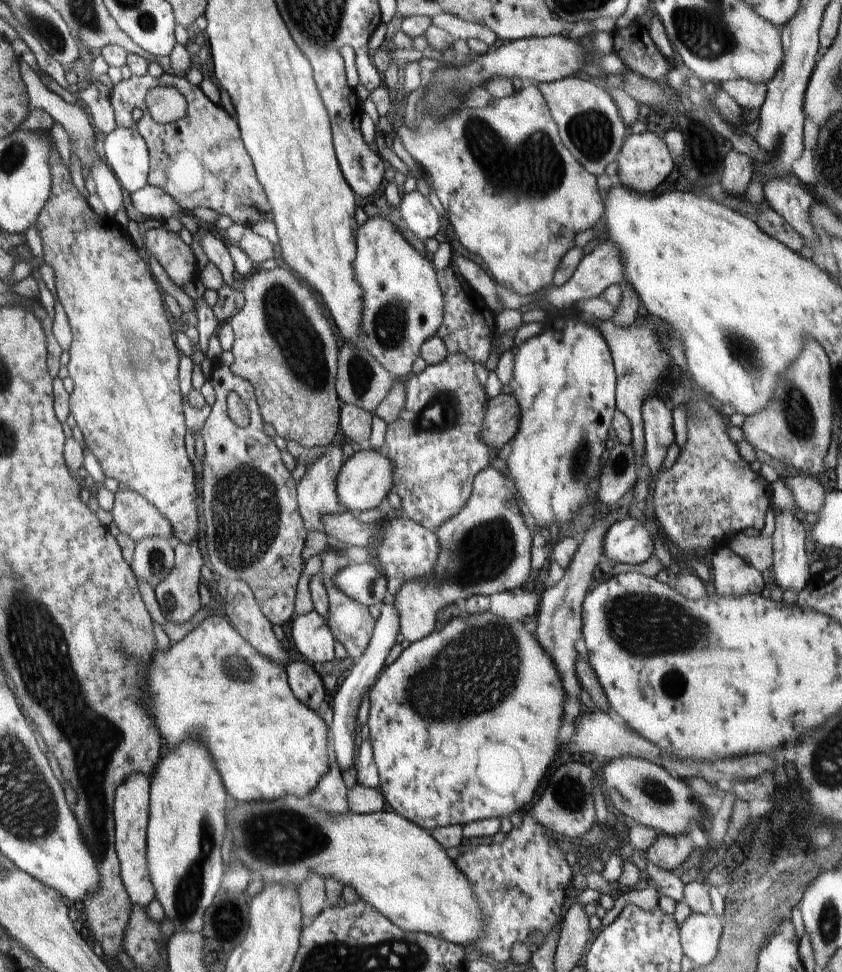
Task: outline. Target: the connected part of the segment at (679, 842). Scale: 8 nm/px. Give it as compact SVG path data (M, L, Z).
M659 834L656 842L646 851L646 858L658 868L671 871L690 856L694 847L695 844L688 835L673 837Z

